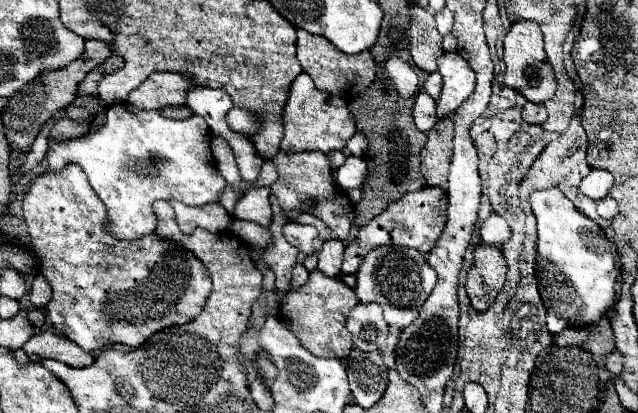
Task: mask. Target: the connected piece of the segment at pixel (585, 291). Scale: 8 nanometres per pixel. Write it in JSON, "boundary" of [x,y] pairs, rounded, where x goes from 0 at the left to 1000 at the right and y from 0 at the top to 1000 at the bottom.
{"boundary":[[[878,458],[834,467],[831,496],[843,535],[840,671],[859,758],[859,801],[875,811],[887,792],[934,787],[966,734],[969,646],[959,584],[928,530],[912,521]]]}

